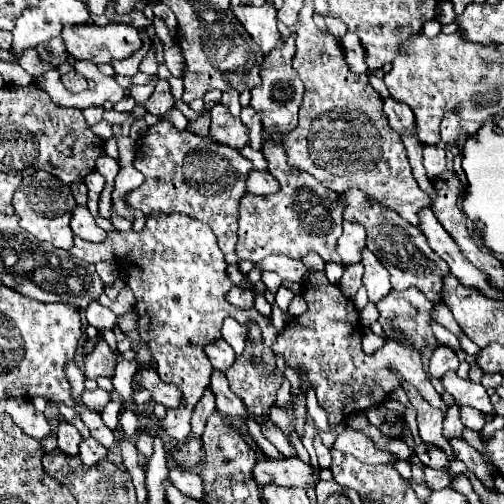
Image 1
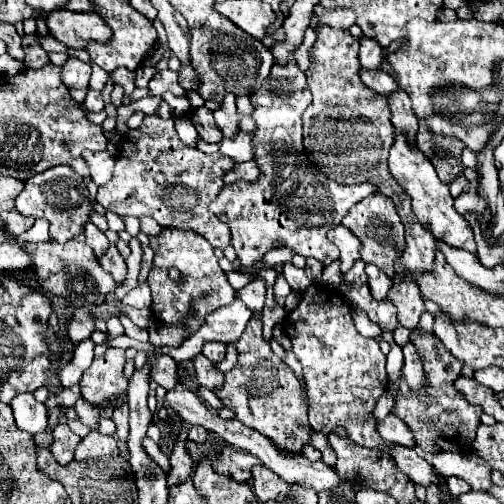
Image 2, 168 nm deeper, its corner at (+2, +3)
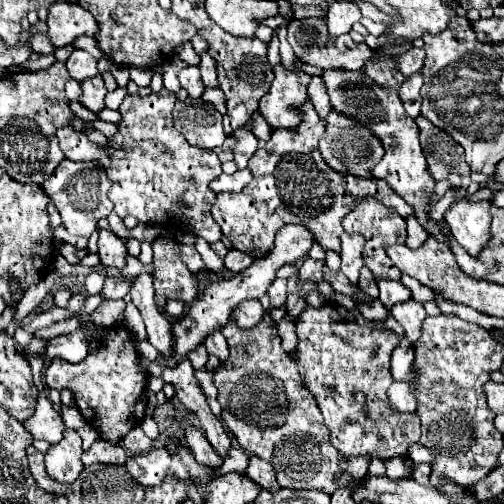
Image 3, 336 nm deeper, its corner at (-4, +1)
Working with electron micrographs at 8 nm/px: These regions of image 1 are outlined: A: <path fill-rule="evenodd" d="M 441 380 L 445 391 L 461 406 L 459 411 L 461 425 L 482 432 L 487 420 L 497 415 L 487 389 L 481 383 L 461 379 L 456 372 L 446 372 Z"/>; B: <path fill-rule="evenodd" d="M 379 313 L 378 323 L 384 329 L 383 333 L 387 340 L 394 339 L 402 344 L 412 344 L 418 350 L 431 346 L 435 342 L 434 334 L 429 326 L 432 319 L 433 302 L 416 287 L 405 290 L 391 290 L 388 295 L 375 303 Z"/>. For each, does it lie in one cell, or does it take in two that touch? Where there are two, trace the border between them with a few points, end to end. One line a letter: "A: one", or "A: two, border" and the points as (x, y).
A: two, border (461, 406), (467, 405), (476, 408), (489, 417)
B: one

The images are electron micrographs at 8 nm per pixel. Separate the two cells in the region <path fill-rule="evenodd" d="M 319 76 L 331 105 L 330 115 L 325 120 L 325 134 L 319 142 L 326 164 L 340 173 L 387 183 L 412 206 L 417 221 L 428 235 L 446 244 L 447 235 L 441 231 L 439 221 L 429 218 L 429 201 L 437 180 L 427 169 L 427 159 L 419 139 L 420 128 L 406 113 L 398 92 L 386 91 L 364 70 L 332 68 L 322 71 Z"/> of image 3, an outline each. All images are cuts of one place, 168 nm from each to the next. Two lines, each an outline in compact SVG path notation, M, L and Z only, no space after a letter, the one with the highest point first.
M332 68L322 71L319 76L324 82L331 109L337 114L355 119L355 122L363 123L382 143L384 154L378 164L371 169L373 179L390 185L396 194L412 206L417 221L428 235L436 238L437 242L446 244L447 235L441 231L439 221L429 218L429 201L435 191L434 185L437 180L427 169L427 159L419 139L420 128L416 125L415 119L406 113L398 92L386 91L368 74L365 74L364 70Z
M330 109L330 115L325 120L325 134L319 142L319 150L322 158L325 158L326 164L330 165L333 170L369 179L373 179L371 169L378 164L384 154L382 143L375 138L375 134L372 134L367 126L355 122L355 119L349 116L337 114L333 109Z

